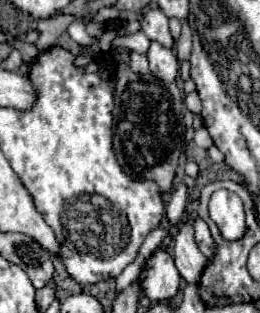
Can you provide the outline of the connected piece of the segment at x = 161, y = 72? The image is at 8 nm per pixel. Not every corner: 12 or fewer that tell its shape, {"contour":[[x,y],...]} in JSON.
{"contour":[[151,42],[149,70],[163,82],[179,76],[171,48]]}

